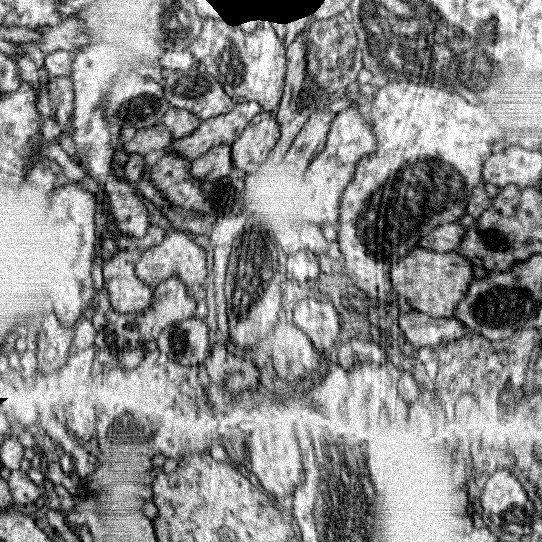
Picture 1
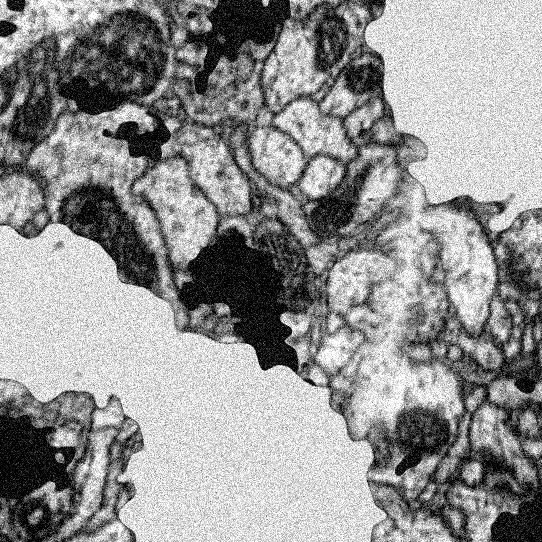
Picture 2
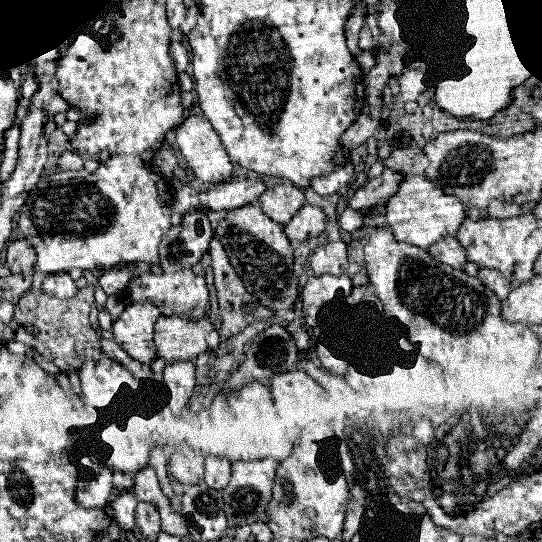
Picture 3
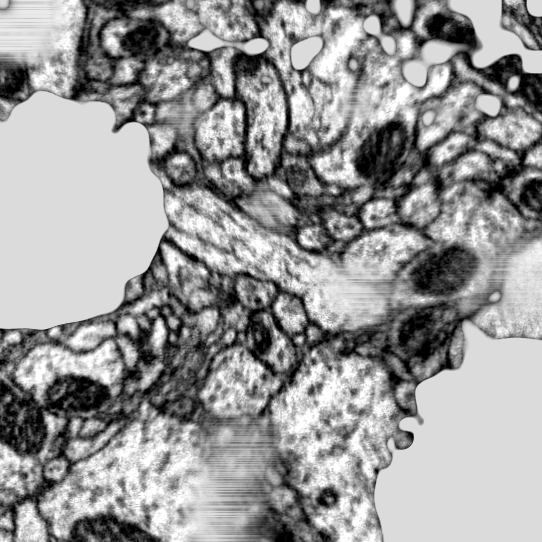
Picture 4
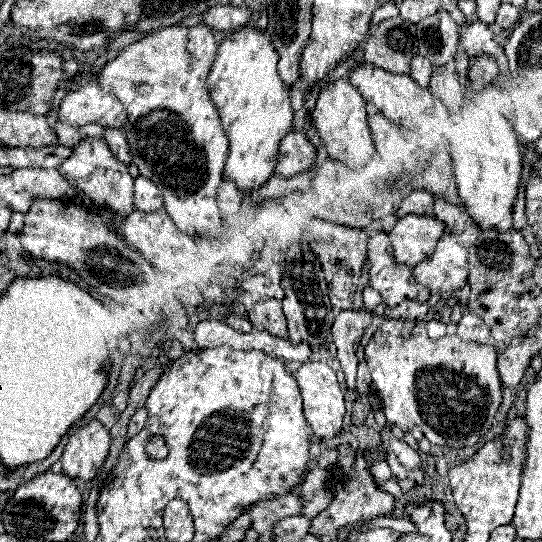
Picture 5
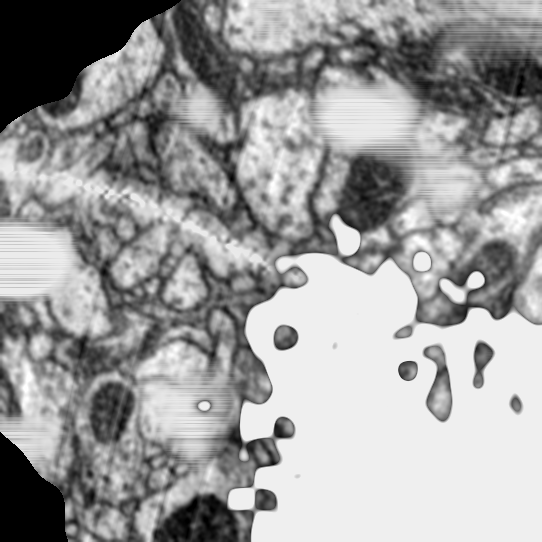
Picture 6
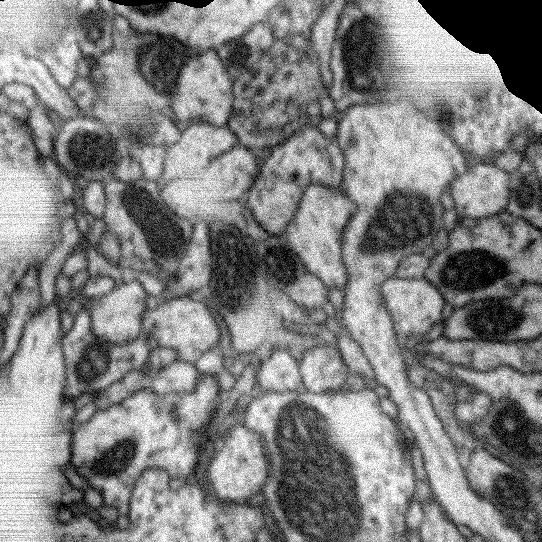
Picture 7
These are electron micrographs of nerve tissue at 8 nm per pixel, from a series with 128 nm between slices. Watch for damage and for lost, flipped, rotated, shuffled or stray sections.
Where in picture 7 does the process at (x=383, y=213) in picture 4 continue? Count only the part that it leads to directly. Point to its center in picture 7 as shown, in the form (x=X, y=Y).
(x=412, y=266)

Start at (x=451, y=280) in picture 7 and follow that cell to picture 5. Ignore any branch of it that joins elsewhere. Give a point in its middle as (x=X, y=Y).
(x=90, y=169)

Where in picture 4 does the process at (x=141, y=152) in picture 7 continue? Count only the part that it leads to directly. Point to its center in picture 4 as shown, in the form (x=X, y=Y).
(x=128, y=69)

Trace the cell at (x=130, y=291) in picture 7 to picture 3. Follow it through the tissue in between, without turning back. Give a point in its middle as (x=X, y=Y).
(x=133, y=331)

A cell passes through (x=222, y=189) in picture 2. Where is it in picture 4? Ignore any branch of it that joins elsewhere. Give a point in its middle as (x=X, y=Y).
(x=232, y=179)

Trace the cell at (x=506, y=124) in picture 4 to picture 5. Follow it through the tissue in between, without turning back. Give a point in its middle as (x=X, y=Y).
(x=22, y=129)

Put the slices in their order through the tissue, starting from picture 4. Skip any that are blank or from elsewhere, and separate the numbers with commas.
4, 6, 5, 3, 1, 2, 7

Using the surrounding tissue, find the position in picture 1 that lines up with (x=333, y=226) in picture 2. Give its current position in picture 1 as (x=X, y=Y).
(x=206, y=203)

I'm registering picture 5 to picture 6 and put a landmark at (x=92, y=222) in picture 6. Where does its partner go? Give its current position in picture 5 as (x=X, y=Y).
(x=453, y=52)

